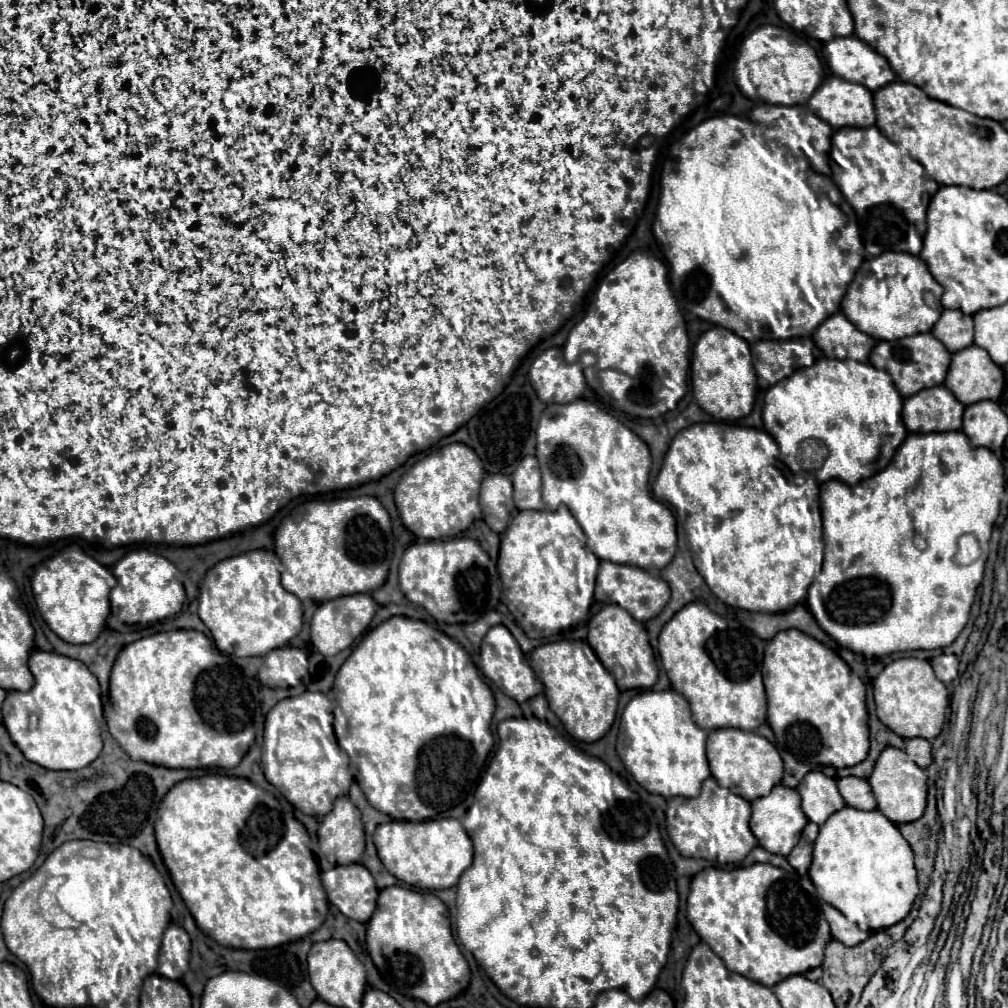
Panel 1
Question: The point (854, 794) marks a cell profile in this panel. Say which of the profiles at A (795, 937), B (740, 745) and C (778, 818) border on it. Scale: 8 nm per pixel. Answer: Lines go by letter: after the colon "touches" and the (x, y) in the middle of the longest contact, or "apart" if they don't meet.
A: apart
B: apart
C: apart

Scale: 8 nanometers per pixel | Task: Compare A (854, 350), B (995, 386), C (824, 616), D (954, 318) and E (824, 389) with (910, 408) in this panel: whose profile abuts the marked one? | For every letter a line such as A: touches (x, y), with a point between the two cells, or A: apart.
A: apart
B: touches (954, 395)
C: touches (934, 431)
D: apart
E: touches (902, 418)

